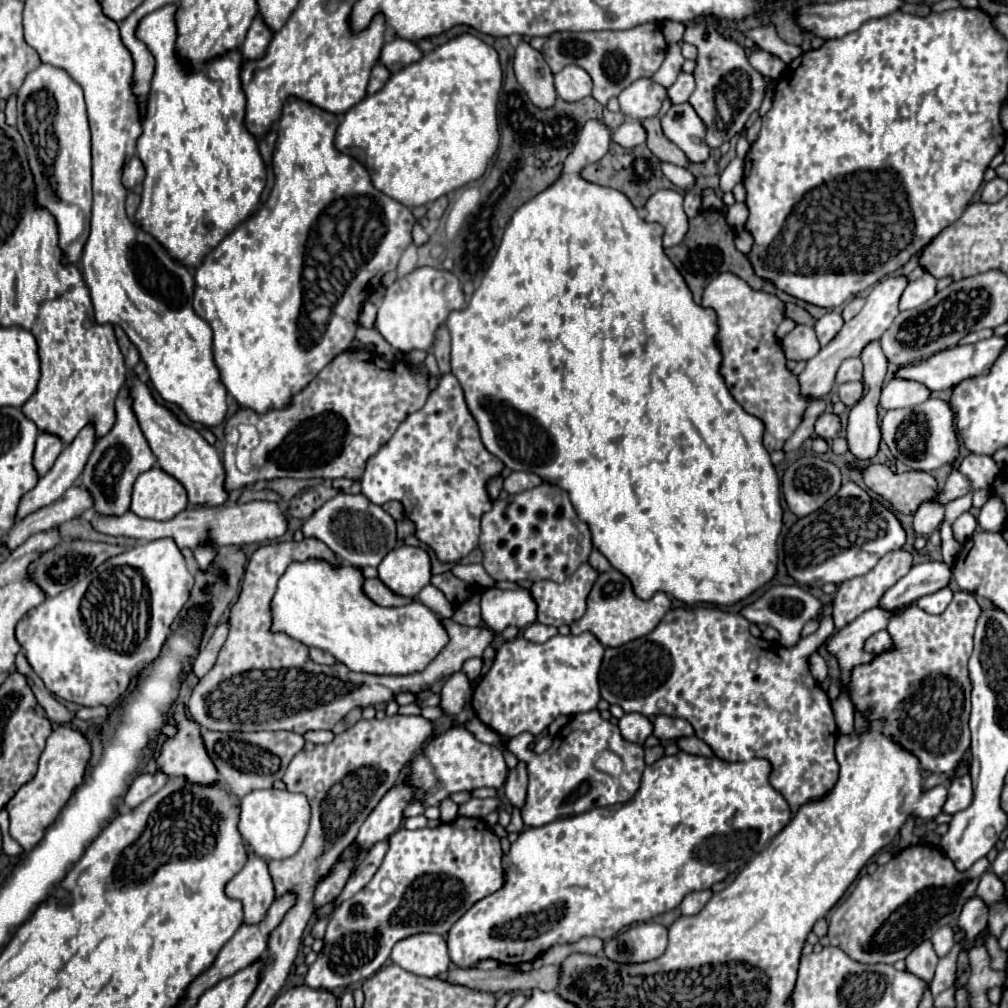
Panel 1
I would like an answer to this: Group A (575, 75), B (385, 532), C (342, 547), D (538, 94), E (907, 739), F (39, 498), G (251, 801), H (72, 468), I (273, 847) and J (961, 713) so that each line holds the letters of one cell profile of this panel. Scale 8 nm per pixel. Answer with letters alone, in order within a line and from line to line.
A
B C
D
E J
F H
G I

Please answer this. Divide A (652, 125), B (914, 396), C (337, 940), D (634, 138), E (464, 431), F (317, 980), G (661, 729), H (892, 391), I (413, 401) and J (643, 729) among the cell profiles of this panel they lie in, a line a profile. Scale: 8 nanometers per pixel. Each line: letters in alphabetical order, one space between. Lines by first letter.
A
B H
C F
D
E
G
I
J

